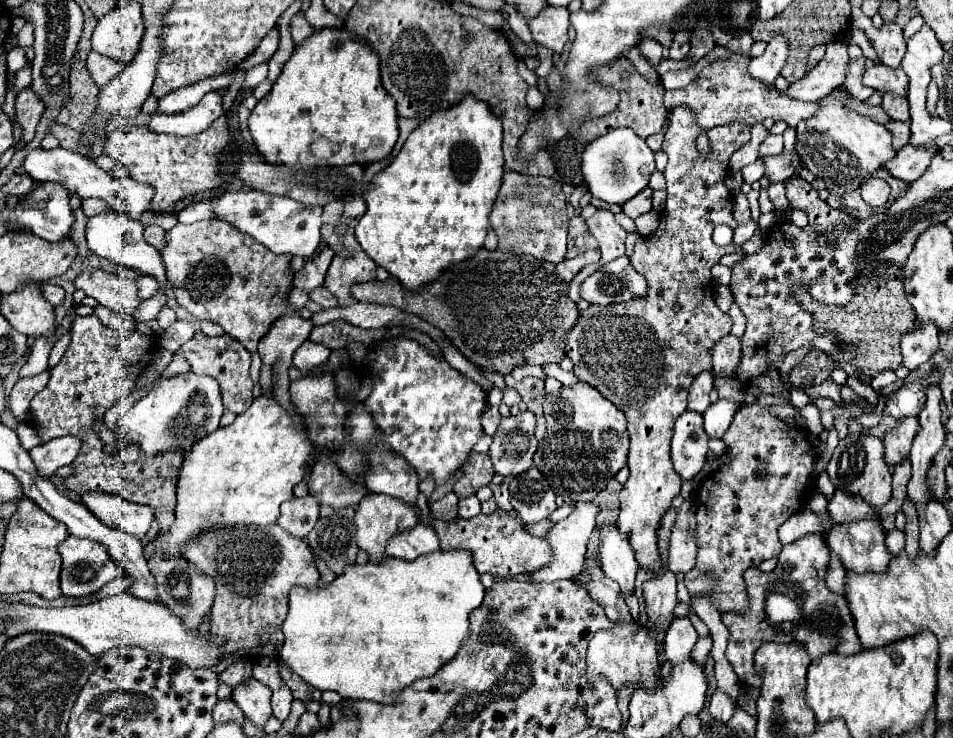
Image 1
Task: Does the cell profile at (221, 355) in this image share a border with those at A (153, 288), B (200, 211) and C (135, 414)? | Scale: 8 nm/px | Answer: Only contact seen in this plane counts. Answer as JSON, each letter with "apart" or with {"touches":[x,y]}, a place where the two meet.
{"A":"apart","B":"apart","C":{"touches":[216,382]}}

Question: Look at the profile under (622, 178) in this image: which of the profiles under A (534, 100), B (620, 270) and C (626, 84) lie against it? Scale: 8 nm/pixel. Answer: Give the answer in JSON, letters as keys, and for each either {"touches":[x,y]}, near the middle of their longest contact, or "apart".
{"A":"apart","B":"apart","C":{"touches":[617,128]}}

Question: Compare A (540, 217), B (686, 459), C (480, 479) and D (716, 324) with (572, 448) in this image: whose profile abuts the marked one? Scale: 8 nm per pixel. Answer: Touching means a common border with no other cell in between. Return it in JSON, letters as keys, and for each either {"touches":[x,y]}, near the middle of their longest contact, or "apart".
{"A":"apart","B":"apart","C":"apart","D":{"touches":[616,408]}}

